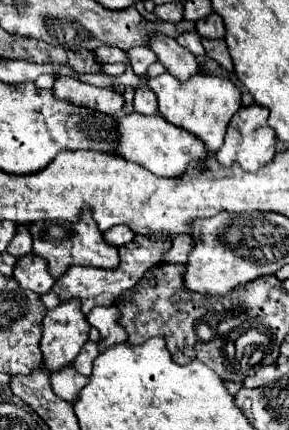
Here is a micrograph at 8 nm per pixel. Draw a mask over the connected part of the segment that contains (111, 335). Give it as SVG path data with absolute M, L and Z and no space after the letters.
M97 306L89 312L89 316L87 316L89 324L101 332L101 340L99 340L101 352L117 342L127 340L127 332L119 324L119 318L121 318L121 312L117 306Z

